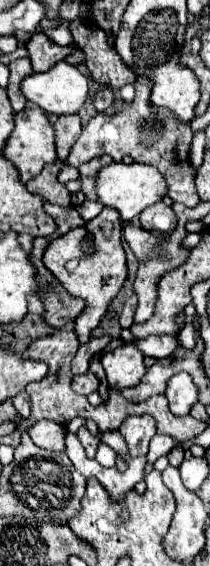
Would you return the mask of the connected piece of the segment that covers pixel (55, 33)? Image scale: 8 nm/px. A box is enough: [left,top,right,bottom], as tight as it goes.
[43,19,73,46]

